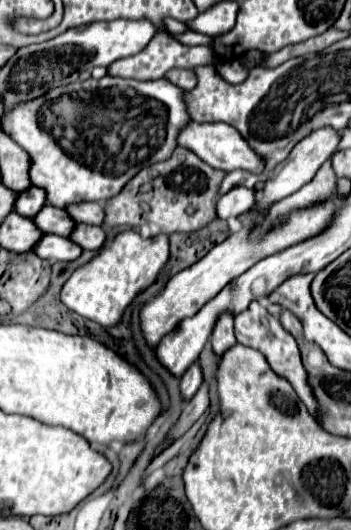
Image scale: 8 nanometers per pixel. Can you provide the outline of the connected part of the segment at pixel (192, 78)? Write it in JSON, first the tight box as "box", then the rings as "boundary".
{"box":[166,69,196,91],"boundary":[[[172,69],[172,73],[166,75],[174,85],[182,85],[182,89],[190,91],[196,85],[196,75],[188,69]]]}

